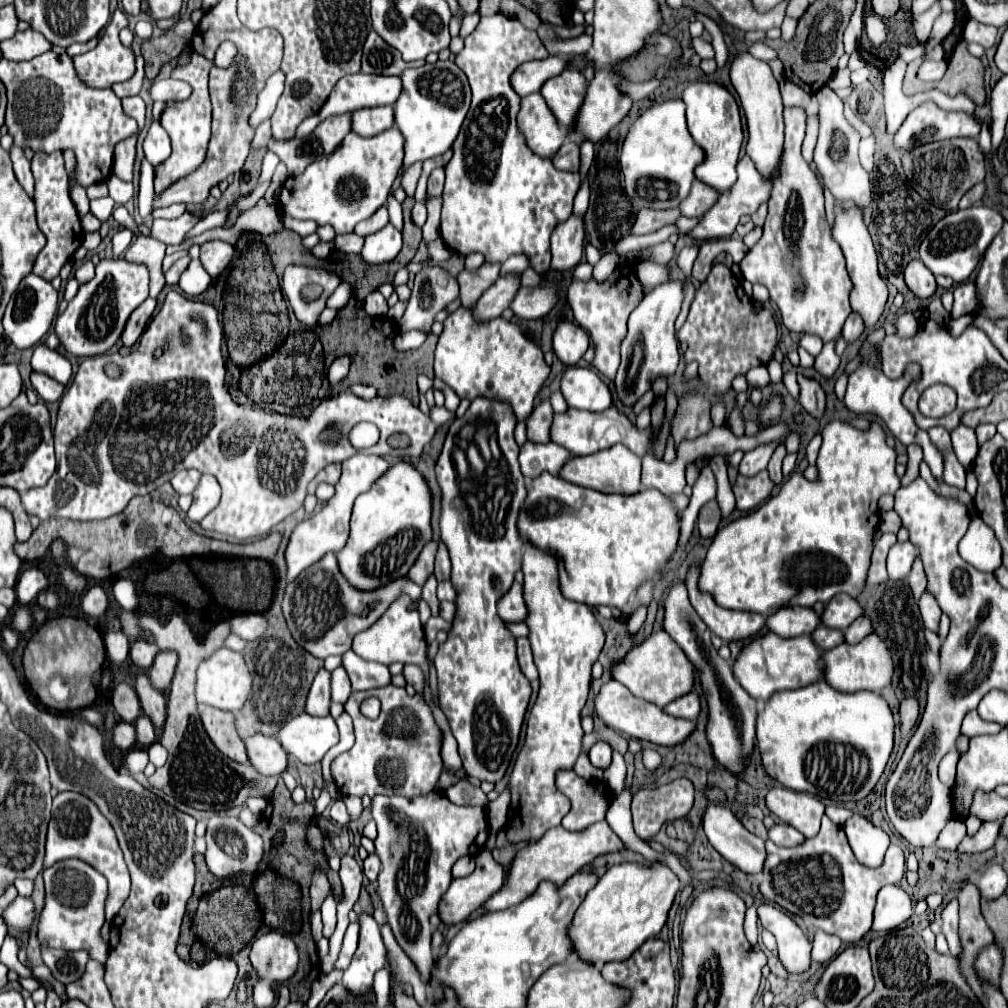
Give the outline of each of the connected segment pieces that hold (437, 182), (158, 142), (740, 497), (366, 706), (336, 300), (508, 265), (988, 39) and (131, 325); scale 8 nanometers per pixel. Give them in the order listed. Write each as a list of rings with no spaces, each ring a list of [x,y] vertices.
[[[434,169],[428,179],[428,197],[442,195],[442,187],[444,187],[444,169]]]
[[[154,121],[152,127],[148,129],[148,135],[144,139],[144,153],[146,153],[146,159],[152,163],[152,165],[158,165],[162,163],[168,155],[170,155],[170,137],[166,133],[166,129],[160,127],[160,121]]]
[[[760,471],[754,477],[742,477],[738,475],[738,481],[734,485],[736,495],[736,507],[740,511],[752,511],[760,507],[774,491],[774,481],[770,481],[768,471]]]
[[[370,697],[362,702],[362,713],[370,719],[376,719],[381,710],[381,703],[378,698]]]
[[[342,283],[334,295],[328,297],[326,301],[326,307],[332,307],[332,309],[342,309],[350,299],[354,299],[356,295],[356,285],[354,283]]]
[[[514,255],[508,261],[502,263],[502,273],[522,273],[530,267],[530,263],[526,261],[526,255]]]
[[[970,19],[966,23],[966,27],[964,27],[964,39],[980,43],[984,49],[990,49],[996,43],[996,37],[998,37],[998,29],[996,27],[978,23],[974,19]]]
[[[148,297],[139,307],[137,307],[132,314],[128,323],[126,323],[126,331],[122,337],[124,347],[130,347],[139,340],[145,330],[148,320],[151,318],[157,305],[157,299]]]

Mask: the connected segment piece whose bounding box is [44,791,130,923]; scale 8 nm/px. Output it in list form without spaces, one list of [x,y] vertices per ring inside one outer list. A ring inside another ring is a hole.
[[[66,791],[66,793],[58,793],[54,797],[52,819],[50,819],[48,837],[46,837],[44,867],[50,867],[56,861],[70,859],[70,857],[90,863],[96,871],[100,871],[108,879],[110,895],[106,901],[106,921],[110,923],[114,919],[114,915],[120,911],[120,907],[124,905],[128,891],[130,891],[130,875],[128,875],[128,869],[124,863],[124,855],[122,855],[122,849],[118,845],[118,839],[116,839],[116,833],[114,833],[110,821],[106,821],[106,817],[102,817],[100,809],[94,807],[94,801],[90,801],[82,793]]]

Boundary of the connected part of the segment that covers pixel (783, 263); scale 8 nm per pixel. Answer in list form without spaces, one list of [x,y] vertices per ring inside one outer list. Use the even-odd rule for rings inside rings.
[[[784,109],[784,157],[782,173],[774,181],[768,201],[768,217],[764,235],[744,255],[740,269],[746,281],[760,283],[770,291],[770,299],[778,305],[782,323],[796,333],[820,335],[824,343],[836,339],[850,315],[850,289],[844,255],[840,245],[830,237],[830,225],[824,213],[824,193],[802,157],[802,141],[806,131],[804,109]]]

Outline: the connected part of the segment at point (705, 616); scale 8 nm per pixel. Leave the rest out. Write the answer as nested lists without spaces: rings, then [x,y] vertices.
[[[690,569],[686,577],[686,587],[690,593],[690,603],[700,615],[700,619],[708,625],[712,633],[716,633],[722,641],[732,643],[732,641],[744,641],[754,635],[758,635],[766,619],[758,613],[746,613],[746,611],[730,611],[718,607],[710,595],[700,595],[696,591],[696,581],[698,581],[698,569]]]

